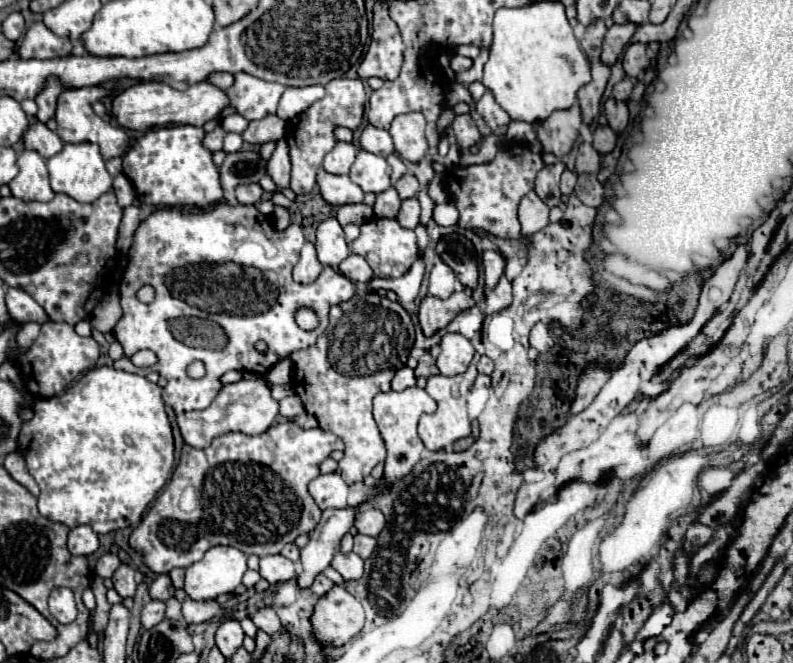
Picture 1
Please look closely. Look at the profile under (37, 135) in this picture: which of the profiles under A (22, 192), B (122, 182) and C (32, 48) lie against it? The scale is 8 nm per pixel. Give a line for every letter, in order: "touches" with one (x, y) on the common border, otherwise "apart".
A: touches (36, 152)
B: apart
C: apart

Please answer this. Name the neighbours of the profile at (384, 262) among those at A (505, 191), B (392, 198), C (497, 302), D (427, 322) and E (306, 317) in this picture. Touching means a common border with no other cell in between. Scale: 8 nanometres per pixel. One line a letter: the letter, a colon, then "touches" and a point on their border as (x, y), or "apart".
A: apart
B: touches (385, 217)
C: apart
D: apart
E: apart

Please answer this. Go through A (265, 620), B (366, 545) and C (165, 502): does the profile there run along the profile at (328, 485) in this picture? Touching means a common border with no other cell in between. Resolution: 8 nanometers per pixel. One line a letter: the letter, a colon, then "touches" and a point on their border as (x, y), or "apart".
A: apart
B: apart
C: touches (312, 496)

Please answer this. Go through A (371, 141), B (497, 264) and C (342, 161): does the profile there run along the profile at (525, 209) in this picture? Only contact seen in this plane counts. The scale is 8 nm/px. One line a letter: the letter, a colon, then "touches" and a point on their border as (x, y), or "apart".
A: apart
B: apart
C: apart

